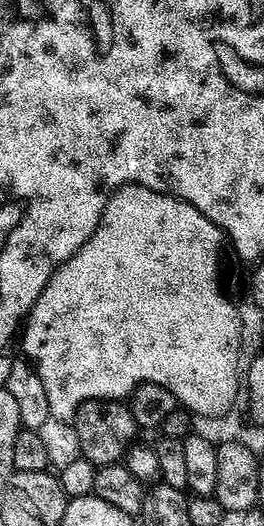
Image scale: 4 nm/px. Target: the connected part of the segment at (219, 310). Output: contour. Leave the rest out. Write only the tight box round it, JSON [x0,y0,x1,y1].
[19,184,241,421]

